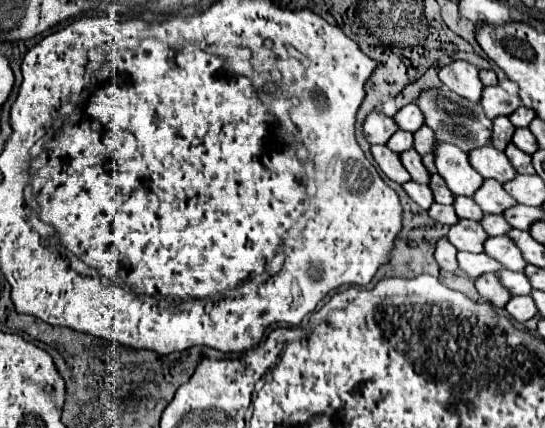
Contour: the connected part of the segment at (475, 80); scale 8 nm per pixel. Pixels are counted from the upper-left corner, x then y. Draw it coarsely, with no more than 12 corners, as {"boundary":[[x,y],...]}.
{"boundary":[[463,60],[439,70],[455,94],[481,100],[485,86],[479,70]]}

